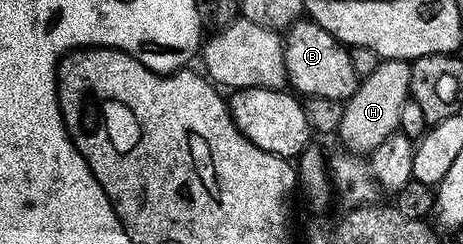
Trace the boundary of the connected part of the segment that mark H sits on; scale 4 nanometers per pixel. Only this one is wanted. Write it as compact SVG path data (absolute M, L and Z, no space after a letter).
M383 59L373 73L360 80L354 95L344 102L337 137L348 152L369 155L385 139L398 132L401 106L410 96L410 64L401 60Z

